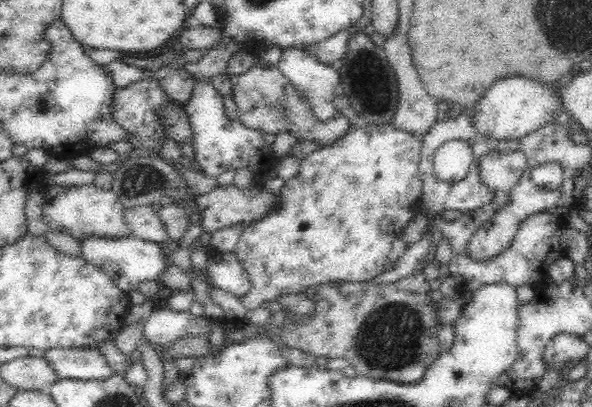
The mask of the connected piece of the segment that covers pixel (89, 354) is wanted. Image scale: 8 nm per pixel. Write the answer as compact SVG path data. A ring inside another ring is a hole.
M98 349L45 350L44 359L58 379L104 380L114 369Z

